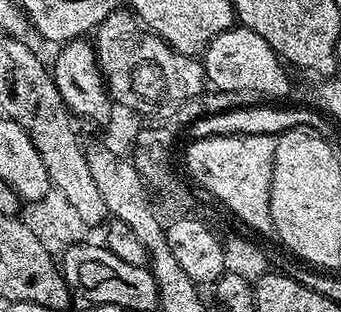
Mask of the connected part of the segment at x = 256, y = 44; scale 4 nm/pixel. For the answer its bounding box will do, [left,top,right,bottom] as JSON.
[202,25,292,101]

